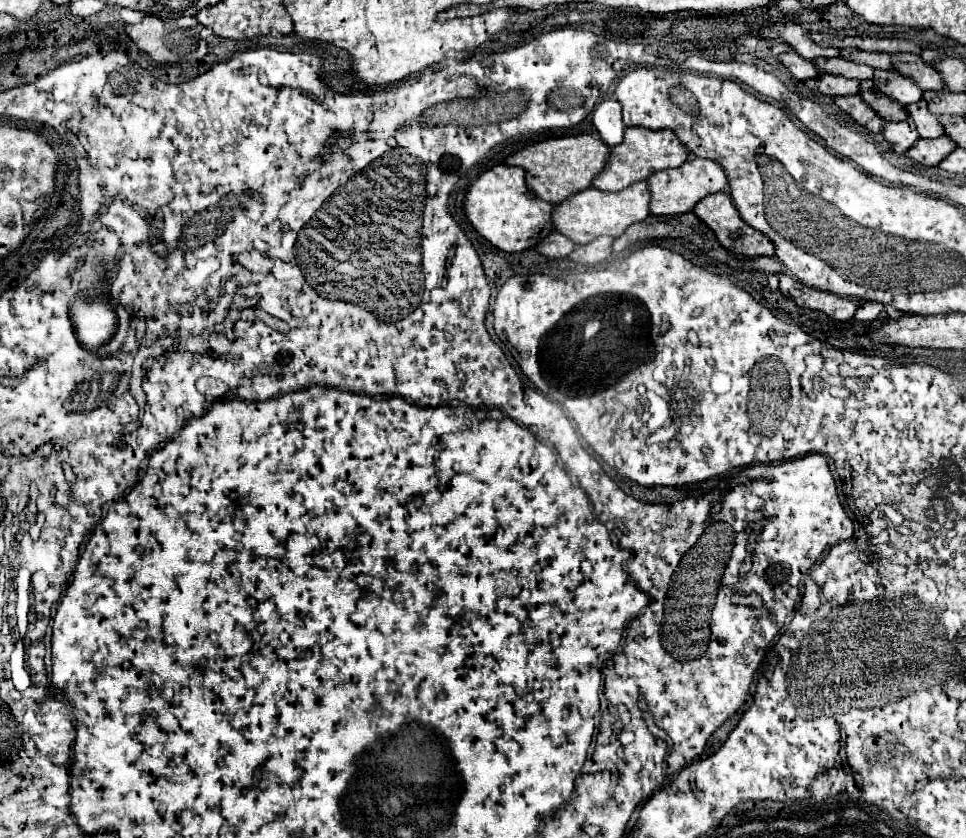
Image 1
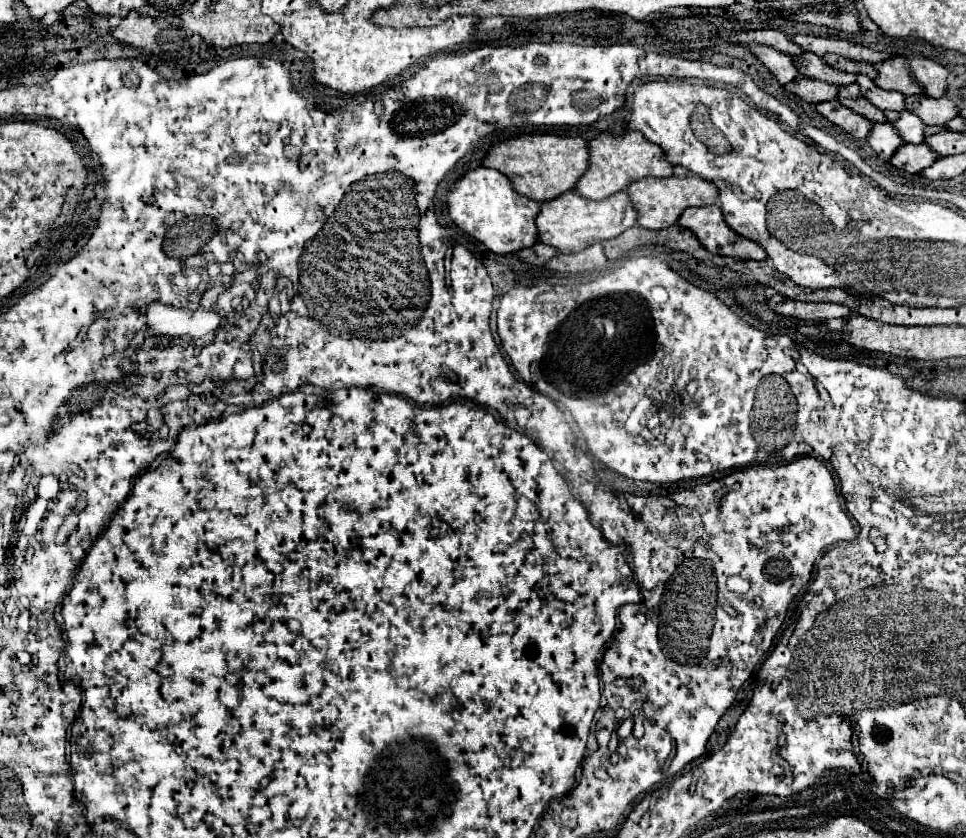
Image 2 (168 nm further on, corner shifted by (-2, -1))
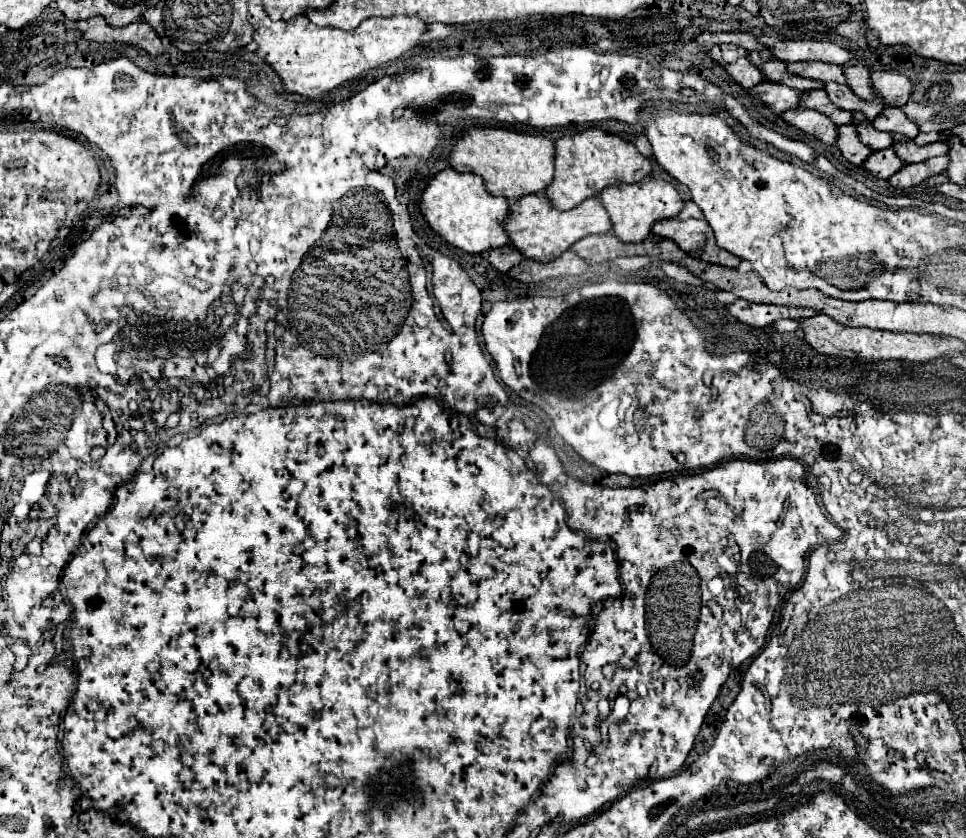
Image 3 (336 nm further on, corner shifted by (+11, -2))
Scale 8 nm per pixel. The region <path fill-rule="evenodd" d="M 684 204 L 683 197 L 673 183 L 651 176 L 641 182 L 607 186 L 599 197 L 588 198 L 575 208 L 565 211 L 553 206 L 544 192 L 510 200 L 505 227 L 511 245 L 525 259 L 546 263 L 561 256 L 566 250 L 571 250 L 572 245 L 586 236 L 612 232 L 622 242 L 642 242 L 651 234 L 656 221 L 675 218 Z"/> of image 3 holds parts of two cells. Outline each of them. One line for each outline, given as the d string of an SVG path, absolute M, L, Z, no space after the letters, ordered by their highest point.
M654 176L632 184L607 186L600 192L599 197L612 221L612 233L616 234L619 240L627 243L642 242L651 234L652 226L656 221L675 218L685 206L683 197L673 183Z
M541 192L510 200L510 212L505 227L511 245L525 259L546 263L561 256L566 250L571 250L572 245L586 236L611 233L612 225L600 197L588 198L575 208L563 211L553 206L545 193Z

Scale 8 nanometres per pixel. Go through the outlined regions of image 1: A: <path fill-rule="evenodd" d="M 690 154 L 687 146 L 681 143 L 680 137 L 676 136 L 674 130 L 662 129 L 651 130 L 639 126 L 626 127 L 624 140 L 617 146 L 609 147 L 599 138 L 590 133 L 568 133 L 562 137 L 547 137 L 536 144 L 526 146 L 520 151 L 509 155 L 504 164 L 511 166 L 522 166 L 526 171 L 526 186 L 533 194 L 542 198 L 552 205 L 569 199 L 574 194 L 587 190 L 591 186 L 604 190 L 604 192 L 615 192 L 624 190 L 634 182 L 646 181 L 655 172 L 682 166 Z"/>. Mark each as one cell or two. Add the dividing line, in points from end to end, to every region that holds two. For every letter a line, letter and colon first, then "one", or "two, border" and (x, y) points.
A: two, border (611, 147), (604, 168), (592, 180), (592, 185)

